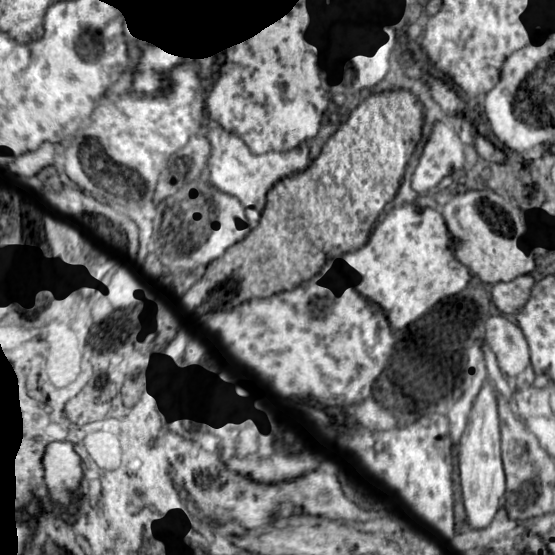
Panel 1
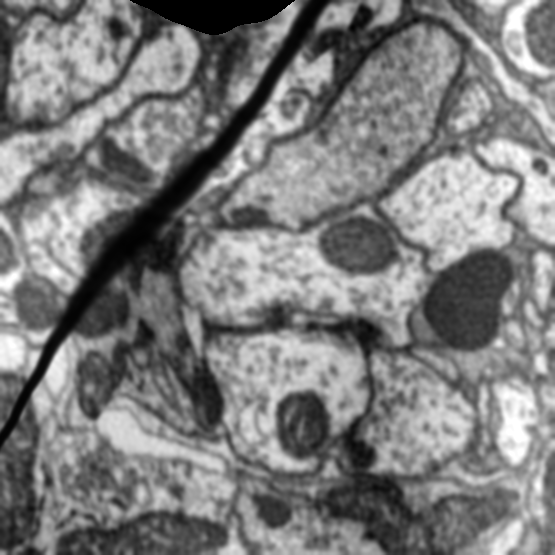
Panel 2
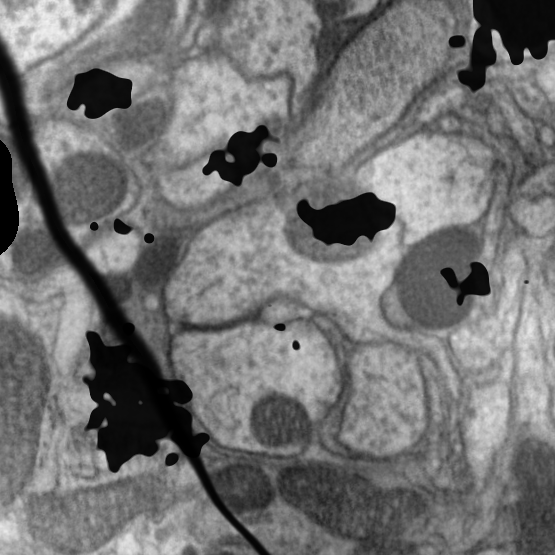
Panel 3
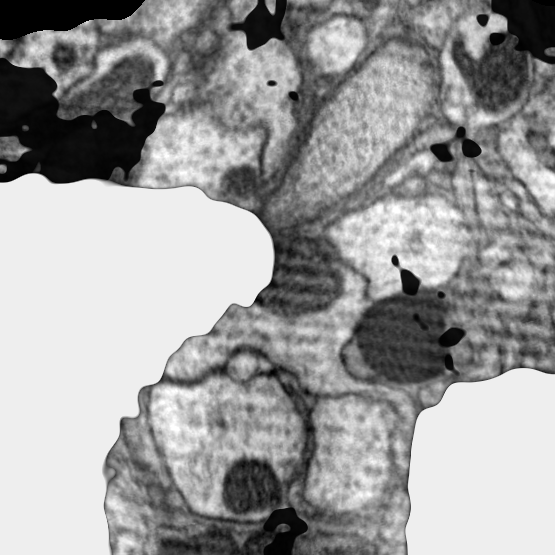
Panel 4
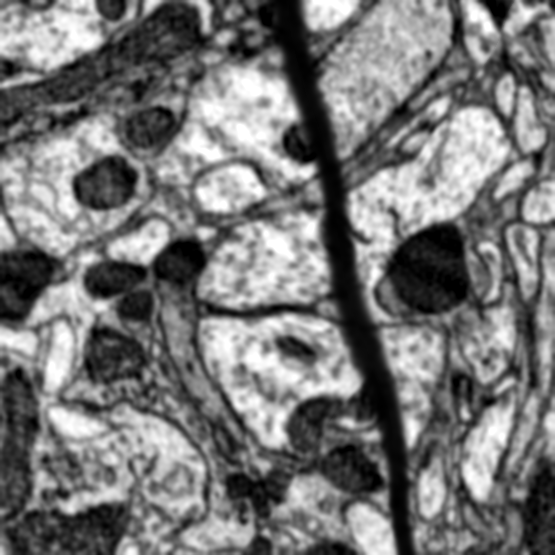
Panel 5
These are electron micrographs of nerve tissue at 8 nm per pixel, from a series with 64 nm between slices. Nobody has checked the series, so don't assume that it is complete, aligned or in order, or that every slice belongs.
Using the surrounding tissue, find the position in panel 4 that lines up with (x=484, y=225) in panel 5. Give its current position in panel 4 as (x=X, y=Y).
(x=466, y=301)

